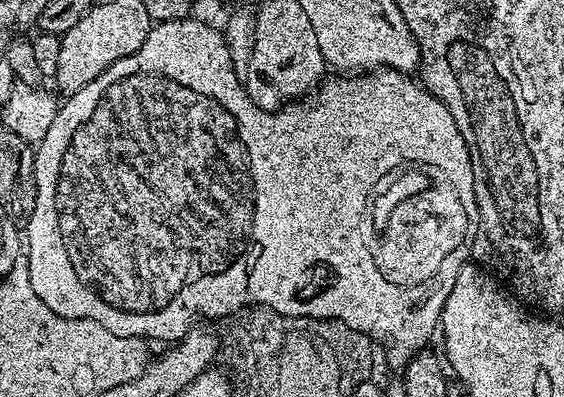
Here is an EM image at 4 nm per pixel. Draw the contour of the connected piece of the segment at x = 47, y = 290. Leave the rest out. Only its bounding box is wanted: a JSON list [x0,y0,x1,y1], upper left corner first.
[25,16,479,368]

